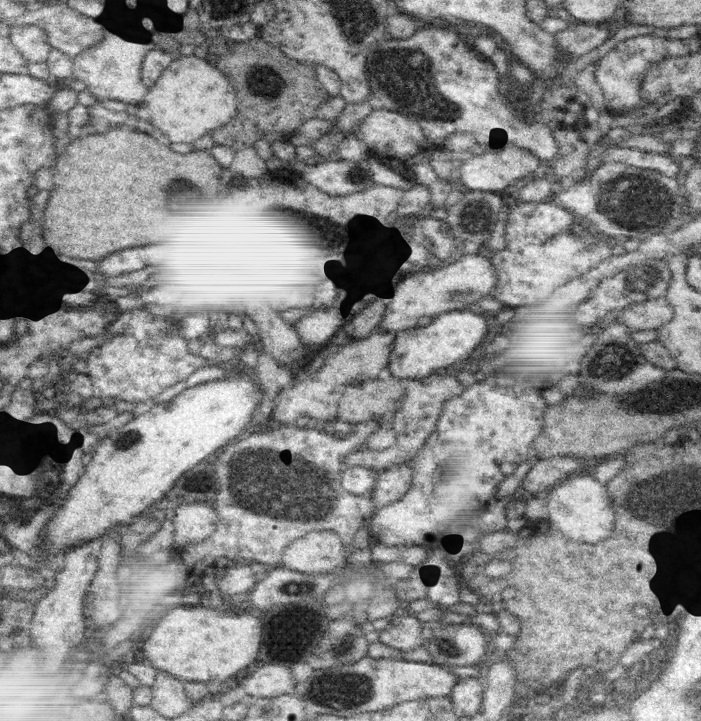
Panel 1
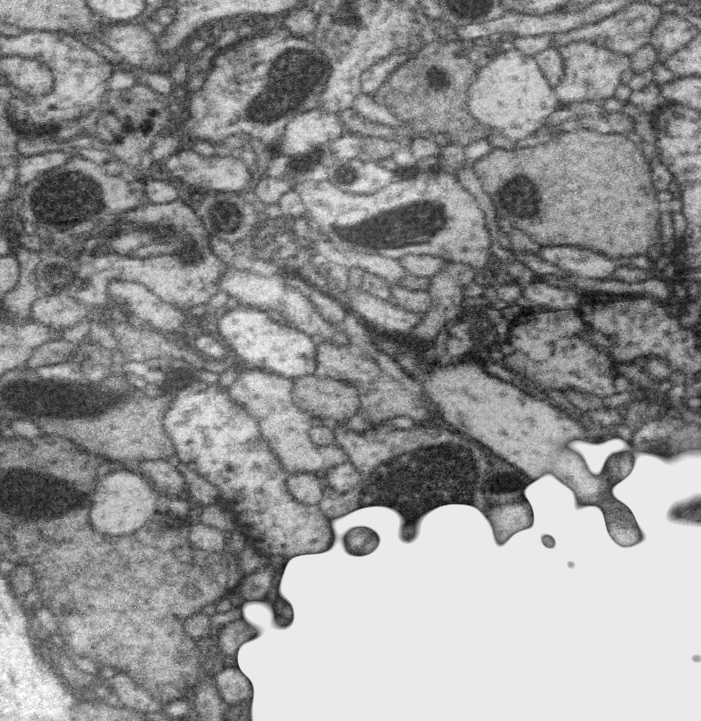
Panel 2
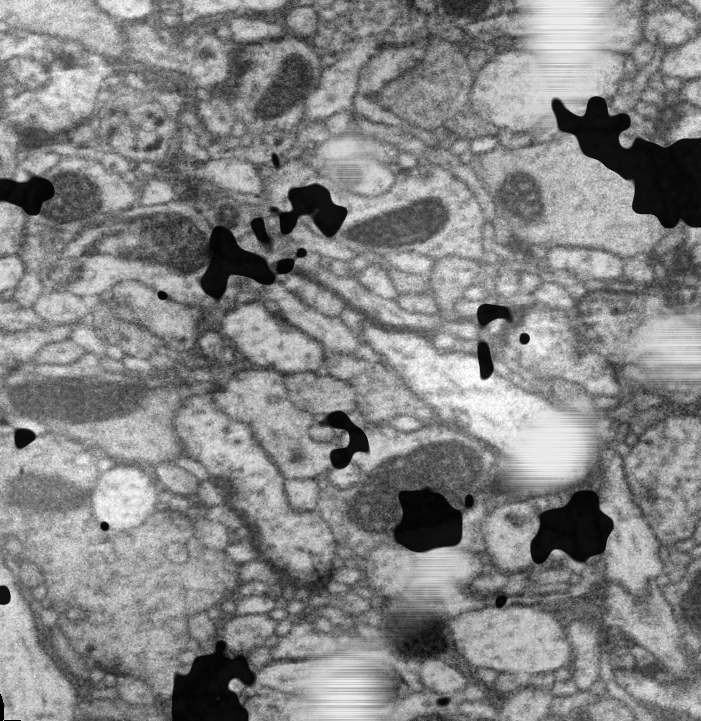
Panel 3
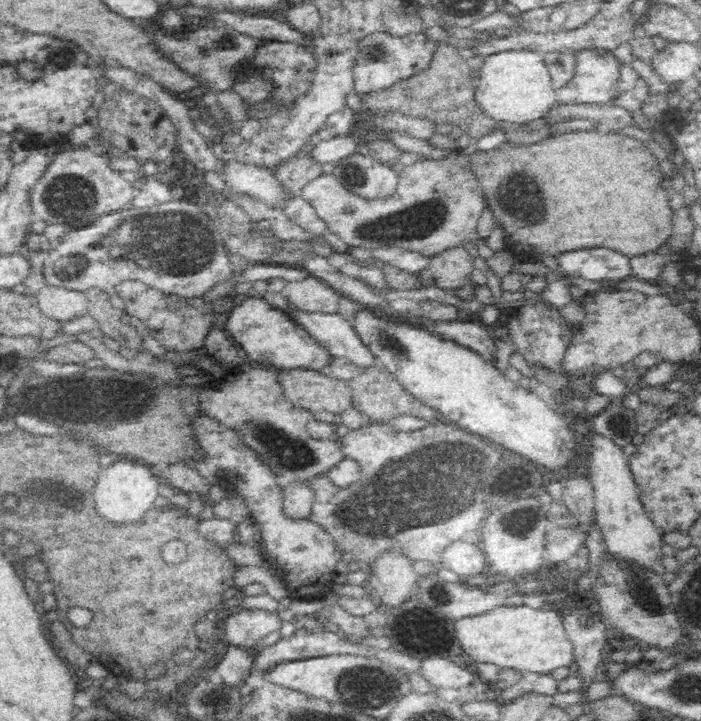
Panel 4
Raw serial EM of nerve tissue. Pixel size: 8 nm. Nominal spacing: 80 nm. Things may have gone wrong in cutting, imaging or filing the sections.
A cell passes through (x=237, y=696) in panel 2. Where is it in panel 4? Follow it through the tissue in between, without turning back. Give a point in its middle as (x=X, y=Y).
(x=235, y=667)

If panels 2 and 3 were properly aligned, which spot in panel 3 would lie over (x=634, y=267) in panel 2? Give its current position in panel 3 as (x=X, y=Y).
(x=634, y=267)

